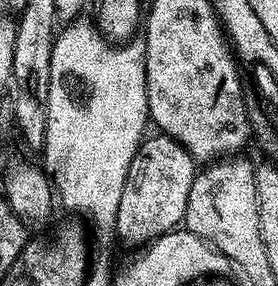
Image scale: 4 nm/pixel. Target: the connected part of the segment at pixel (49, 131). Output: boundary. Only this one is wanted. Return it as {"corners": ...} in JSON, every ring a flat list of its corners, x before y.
{"corners":[[84,18,77,19,69,28,61,27,56,40,52,44,50,54,50,80,46,90,46,134,44,135,44,147,42,155,42,167,51,183,54,185,55,195,72,212,77,212,80,216,85,216,96,228,115,229,116,215,118,214,118,202,122,202,122,186,126,186,126,174,130,170,130,162,134,162,134,154,139,150,142,141,145,139,146,131,144,127,149,127,150,117,147,106,147,71,144,68,144,48,143,39,133,38,119,46,110,46,100,34,100,29,95,23,84,21]]}

